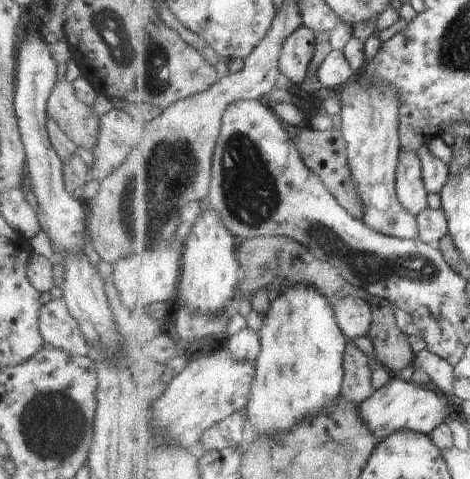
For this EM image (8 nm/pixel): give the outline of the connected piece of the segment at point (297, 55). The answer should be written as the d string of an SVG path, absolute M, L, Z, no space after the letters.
M307 26L297 29L285 41L280 57L280 69L294 83L294 86L302 84L307 79L307 75L310 75L316 51L316 31Z

